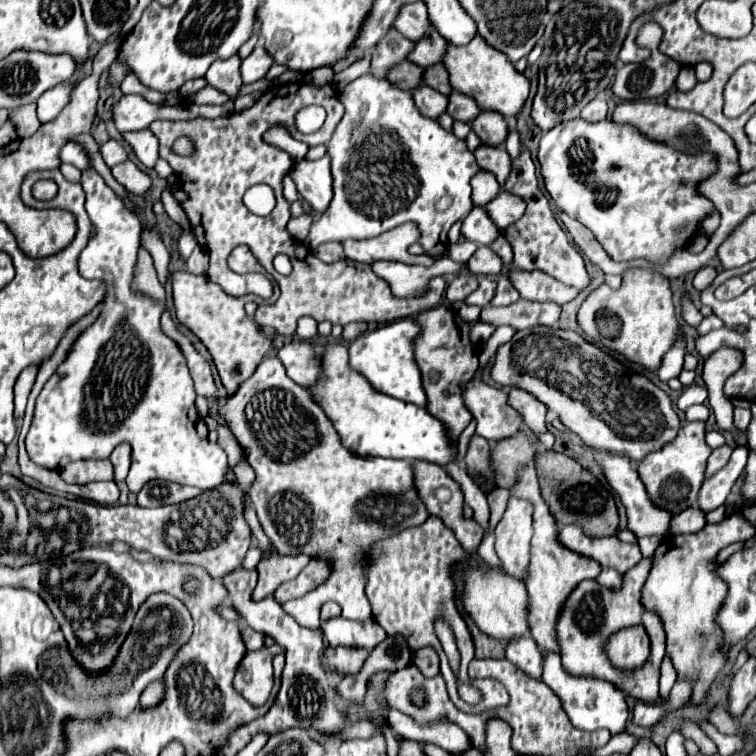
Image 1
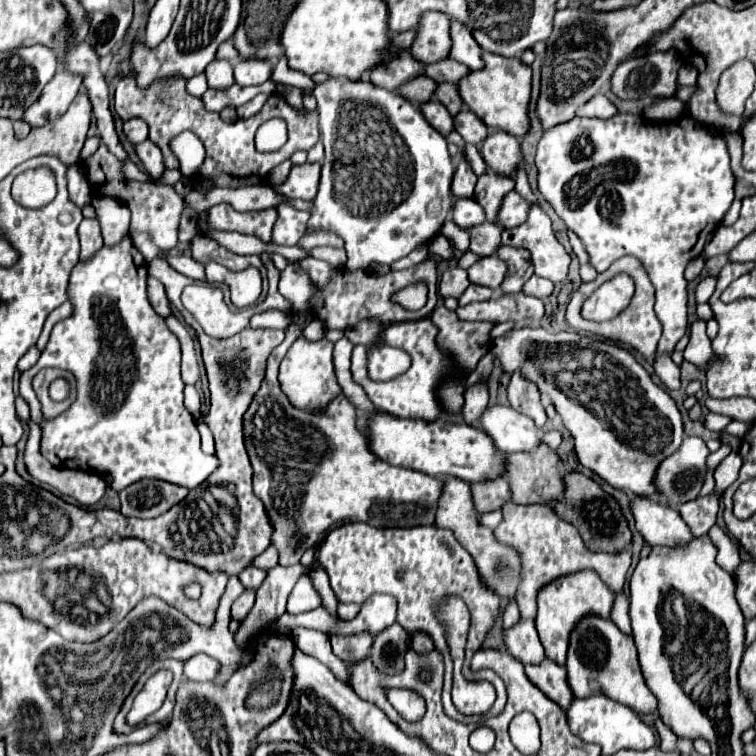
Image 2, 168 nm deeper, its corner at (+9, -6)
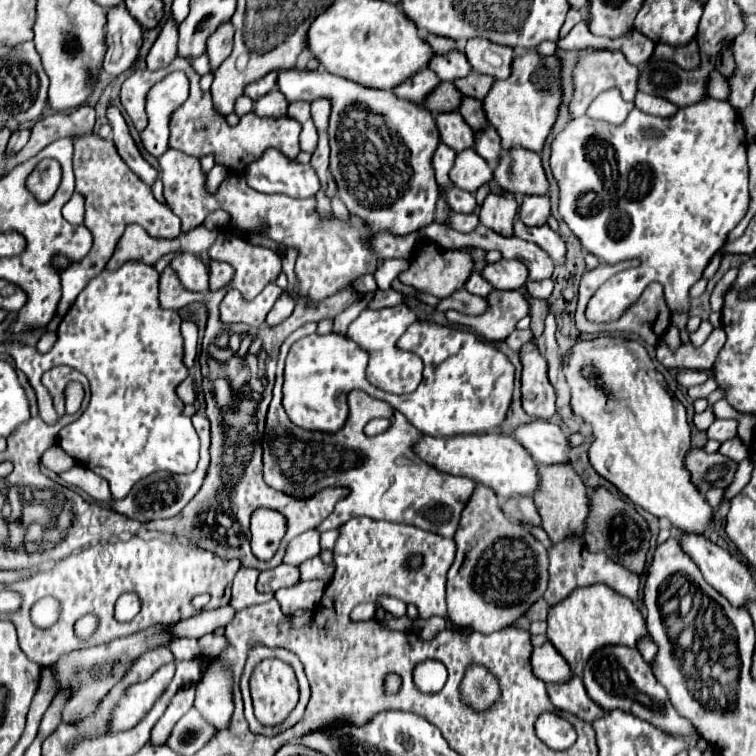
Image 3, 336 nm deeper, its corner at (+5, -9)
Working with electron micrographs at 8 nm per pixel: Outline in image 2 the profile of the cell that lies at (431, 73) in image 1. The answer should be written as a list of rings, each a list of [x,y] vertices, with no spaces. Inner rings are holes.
[[[443,82],[443,84],[437,86],[435,98],[451,112],[451,116],[455,116],[461,110],[461,106],[463,106],[461,96],[459,96],[459,106],[457,106],[457,86],[455,84],[449,84],[449,82]]]

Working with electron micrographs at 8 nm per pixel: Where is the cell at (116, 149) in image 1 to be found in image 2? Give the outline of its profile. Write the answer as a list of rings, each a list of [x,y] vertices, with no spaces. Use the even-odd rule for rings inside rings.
[[[121,162],[121,166],[123,166],[123,172],[125,172],[125,178],[137,180],[137,182],[147,182],[149,180],[149,174],[141,172],[133,162]]]

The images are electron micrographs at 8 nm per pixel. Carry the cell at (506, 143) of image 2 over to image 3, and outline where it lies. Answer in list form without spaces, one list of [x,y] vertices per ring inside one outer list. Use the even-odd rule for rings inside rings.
[[[521,147],[501,155],[499,165],[495,167],[495,181],[513,195],[545,195],[549,191],[539,153]]]

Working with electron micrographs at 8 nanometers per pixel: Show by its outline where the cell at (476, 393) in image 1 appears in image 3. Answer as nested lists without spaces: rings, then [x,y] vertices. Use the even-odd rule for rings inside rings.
[[[533,421],[515,431],[515,439],[541,465],[569,463],[569,435],[549,421]]]

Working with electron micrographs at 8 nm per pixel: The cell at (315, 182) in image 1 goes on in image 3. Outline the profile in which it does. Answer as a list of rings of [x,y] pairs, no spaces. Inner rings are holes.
[[[265,149],[265,153],[245,169],[245,177],[247,183],[261,193],[315,197],[321,189],[311,165],[287,159],[279,149]]]

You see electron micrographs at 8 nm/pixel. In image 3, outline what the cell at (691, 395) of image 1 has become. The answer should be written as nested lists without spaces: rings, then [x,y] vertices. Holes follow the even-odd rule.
[[[683,369],[677,373],[677,383],[689,387],[691,383],[703,383],[707,381],[709,373],[707,371],[701,371],[701,369]]]

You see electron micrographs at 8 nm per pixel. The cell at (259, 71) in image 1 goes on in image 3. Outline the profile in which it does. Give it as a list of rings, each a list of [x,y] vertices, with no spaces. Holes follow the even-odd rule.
[[[271,71],[265,77],[257,79],[255,83],[249,83],[249,87],[245,87],[245,95],[251,97],[253,101],[257,101],[259,97],[263,97],[265,93],[269,93],[275,87],[277,87],[277,71]]]

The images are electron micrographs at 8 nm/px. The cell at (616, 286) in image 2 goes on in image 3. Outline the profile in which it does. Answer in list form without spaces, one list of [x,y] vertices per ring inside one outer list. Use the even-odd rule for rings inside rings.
[[[703,99],[691,107],[685,107],[685,109],[679,109],[673,117],[653,117],[649,113],[641,113],[637,107],[629,113],[627,121],[619,127],[613,127],[605,121],[593,121],[589,119],[587,115],[579,117],[579,119],[573,119],[553,141],[551,145],[551,169],[553,169],[553,175],[559,183],[559,191],[561,191],[561,199],[559,199],[559,213],[563,217],[563,221],[569,225],[569,229],[579,237],[579,241],[583,243],[583,247],[601,257],[605,263],[619,263],[623,259],[631,259],[631,257],[637,257],[641,262],[639,267],[635,269],[627,269],[623,273],[617,273],[615,277],[611,277],[605,285],[601,285],[597,289],[597,293],[591,297],[589,305],[587,305],[587,319],[591,321],[615,321],[629,305],[633,305],[639,297],[639,293],[645,289],[645,285],[649,283],[657,282],[663,285],[665,289],[665,299],[667,299],[667,305],[671,311],[689,311],[689,289],[695,281],[701,279],[701,273],[703,269],[707,267],[709,259],[725,245],[727,241],[727,235],[731,229],[737,227],[737,223],[745,217],[747,209],[749,209],[749,167],[747,167],[747,139],[745,139],[745,127],[741,123],[741,117],[737,117],[737,111],[733,111],[733,107],[727,103],[727,101],[715,101],[715,99]],[[601,207],[607,207],[607,209],[601,209]],[[649,249],[653,249],[655,253],[651,255]],[[651,257],[655,257],[651,261]],[[647,259],[647,261],[645,261]]]

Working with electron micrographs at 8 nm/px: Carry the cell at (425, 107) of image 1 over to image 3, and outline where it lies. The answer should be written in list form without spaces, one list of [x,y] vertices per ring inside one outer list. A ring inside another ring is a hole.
[[[459,111],[453,113],[439,113],[435,117],[439,137],[445,145],[449,145],[455,153],[461,153],[465,149],[471,149],[475,145],[475,133],[469,129],[465,119],[461,117]]]

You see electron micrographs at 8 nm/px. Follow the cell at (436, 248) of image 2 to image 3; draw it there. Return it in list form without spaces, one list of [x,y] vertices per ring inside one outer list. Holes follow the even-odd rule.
[[[501,259],[497,263],[487,265],[481,275],[495,287],[495,289],[521,289],[527,281],[529,271],[517,259]]]

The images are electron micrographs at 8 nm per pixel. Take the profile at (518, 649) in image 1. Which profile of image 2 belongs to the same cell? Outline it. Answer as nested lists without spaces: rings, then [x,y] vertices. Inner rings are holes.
[[[545,658],[539,666],[525,666],[525,674],[547,698],[557,702],[563,710],[571,704],[573,692],[567,684],[567,672],[563,666]]]

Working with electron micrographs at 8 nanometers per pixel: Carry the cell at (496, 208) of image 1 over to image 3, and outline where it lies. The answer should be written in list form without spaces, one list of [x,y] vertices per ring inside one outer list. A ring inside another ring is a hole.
[[[529,195],[523,197],[523,203],[519,207],[519,217],[525,225],[545,225],[551,215],[551,201],[549,197]]]

